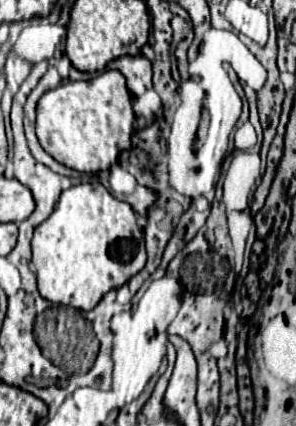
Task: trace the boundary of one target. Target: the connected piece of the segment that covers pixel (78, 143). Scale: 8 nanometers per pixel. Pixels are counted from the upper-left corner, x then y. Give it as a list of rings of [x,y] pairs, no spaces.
[[[105,71],[89,81],[65,81],[37,101],[37,137],[43,149],[69,169],[97,173],[109,169],[121,151],[131,149],[135,113],[123,73]]]

